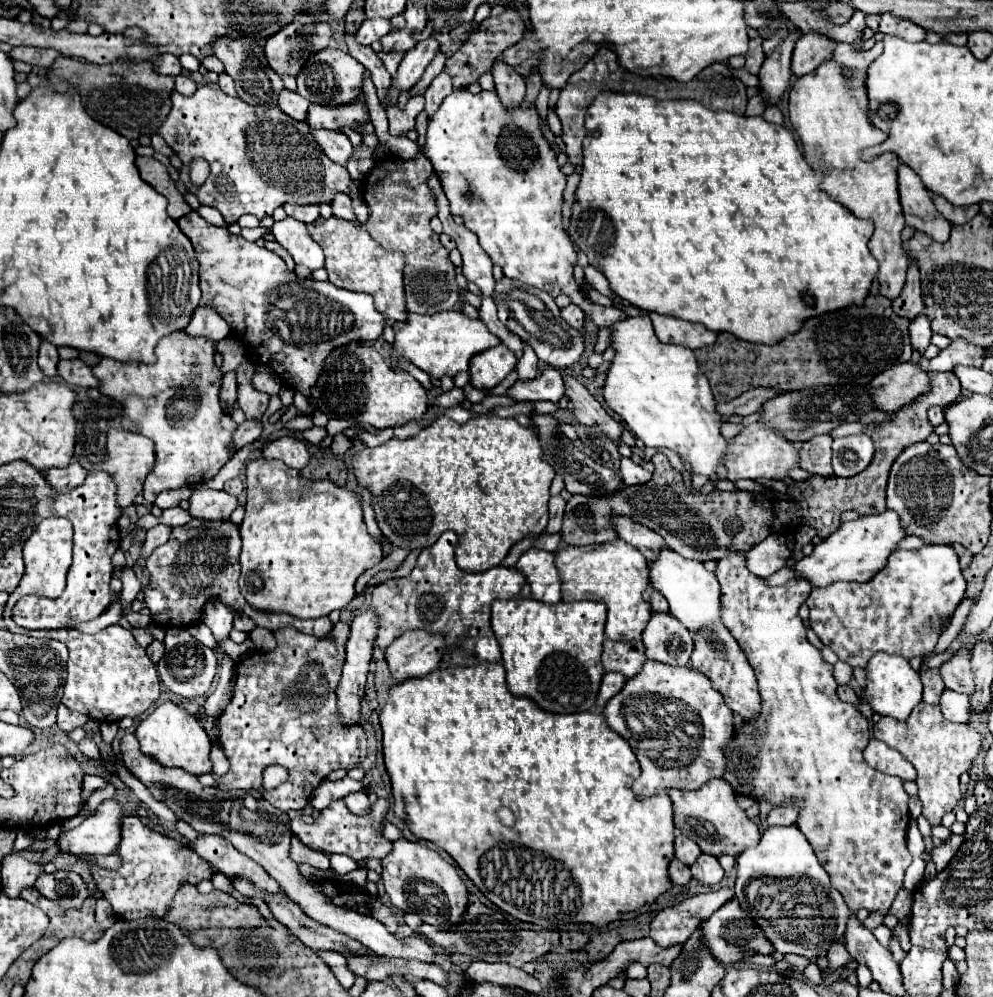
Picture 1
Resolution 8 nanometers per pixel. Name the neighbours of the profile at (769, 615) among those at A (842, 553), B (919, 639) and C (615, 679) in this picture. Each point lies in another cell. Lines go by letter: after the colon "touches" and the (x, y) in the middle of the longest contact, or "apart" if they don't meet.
A: touches (804, 580)
B: touches (809, 594)
C: apart

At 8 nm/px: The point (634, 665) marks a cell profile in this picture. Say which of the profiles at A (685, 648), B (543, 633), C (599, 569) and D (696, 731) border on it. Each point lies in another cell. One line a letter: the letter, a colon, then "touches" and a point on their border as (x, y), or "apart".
A: touches (644, 648)
B: touches (601, 654)
C: touches (622, 640)
D: touches (639, 670)

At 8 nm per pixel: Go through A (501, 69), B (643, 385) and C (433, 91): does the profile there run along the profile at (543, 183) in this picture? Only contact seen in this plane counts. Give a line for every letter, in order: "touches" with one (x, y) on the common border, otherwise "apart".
A: touches (502, 101)
B: touches (619, 321)
C: touches (440, 103)

